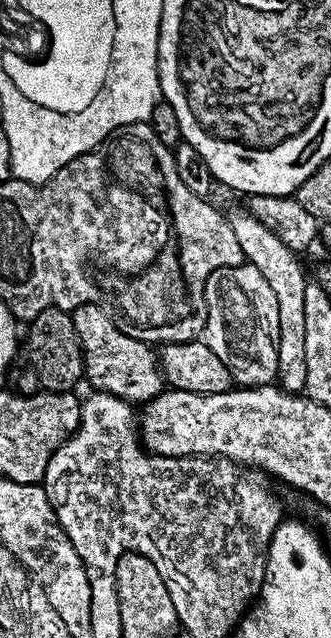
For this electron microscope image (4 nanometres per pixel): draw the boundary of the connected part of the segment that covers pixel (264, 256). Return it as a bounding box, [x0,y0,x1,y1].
[233,217,308,394]

